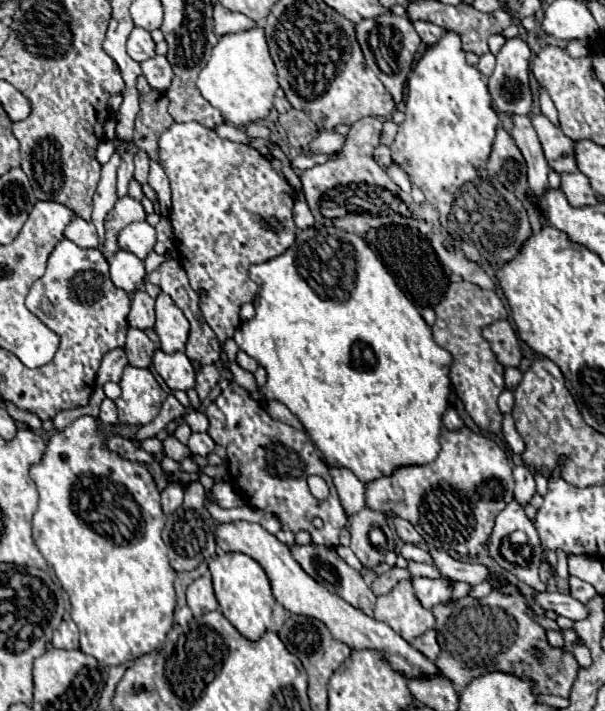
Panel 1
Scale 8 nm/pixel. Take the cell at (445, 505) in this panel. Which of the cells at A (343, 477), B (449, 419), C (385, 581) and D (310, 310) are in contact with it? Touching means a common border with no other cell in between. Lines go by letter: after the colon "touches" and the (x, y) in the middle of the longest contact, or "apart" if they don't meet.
A: touches (365, 495)
B: touches (451, 430)
C: apart
D: touches (413, 465)

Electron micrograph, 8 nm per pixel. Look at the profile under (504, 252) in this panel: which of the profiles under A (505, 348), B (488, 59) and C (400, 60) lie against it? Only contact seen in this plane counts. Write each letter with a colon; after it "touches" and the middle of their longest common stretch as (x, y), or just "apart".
A: apart
B: touches (479, 71)
C: touches (407, 78)

